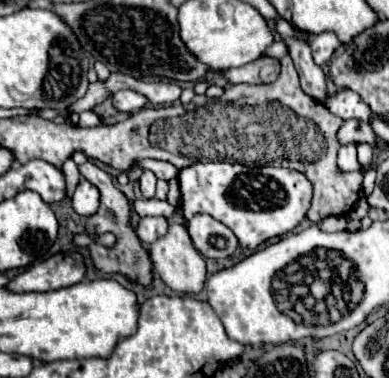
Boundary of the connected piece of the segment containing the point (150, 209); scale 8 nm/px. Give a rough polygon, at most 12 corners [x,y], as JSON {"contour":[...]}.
{"contour":[[139,182],[133,184],[136,201],[132,209],[144,215],[170,217],[174,207],[168,201],[144,199]]}

